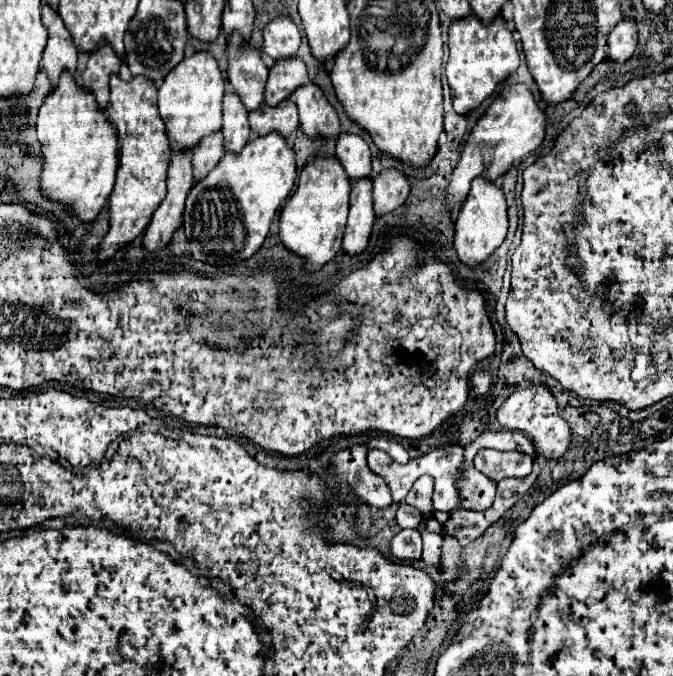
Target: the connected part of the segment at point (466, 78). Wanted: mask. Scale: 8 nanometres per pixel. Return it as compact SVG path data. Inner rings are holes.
M476 16L456 20L450 24L448 42L450 58L444 72L452 94L452 106L456 114L466 116L468 112L476 110L488 96L492 96L498 84L502 84L512 72L516 72L520 56L504 18L498 18L490 24L482 24Z

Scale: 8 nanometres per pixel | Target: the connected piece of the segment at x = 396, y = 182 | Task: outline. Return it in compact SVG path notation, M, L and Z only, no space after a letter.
M382 170L374 178L374 190L372 190L376 216L394 212L398 206L404 204L408 192L410 192L410 182L402 172Z

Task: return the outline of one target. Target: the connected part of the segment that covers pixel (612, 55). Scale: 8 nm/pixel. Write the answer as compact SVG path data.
M620 20L616 28L608 36L608 60L612 62L626 62L636 50L636 22L634 20Z

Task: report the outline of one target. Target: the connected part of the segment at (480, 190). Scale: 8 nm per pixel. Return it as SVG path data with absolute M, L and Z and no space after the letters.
M474 178L472 180L472 188L470 194L466 198L466 202L462 204L462 210L456 218L456 234L454 234L454 250L460 258L460 262L468 264L468 266L478 266L484 260L488 260L488 256L492 256L492 252L504 242L506 232L508 232L508 216L506 216L506 198L504 192L494 186L492 182L484 180L484 178Z

